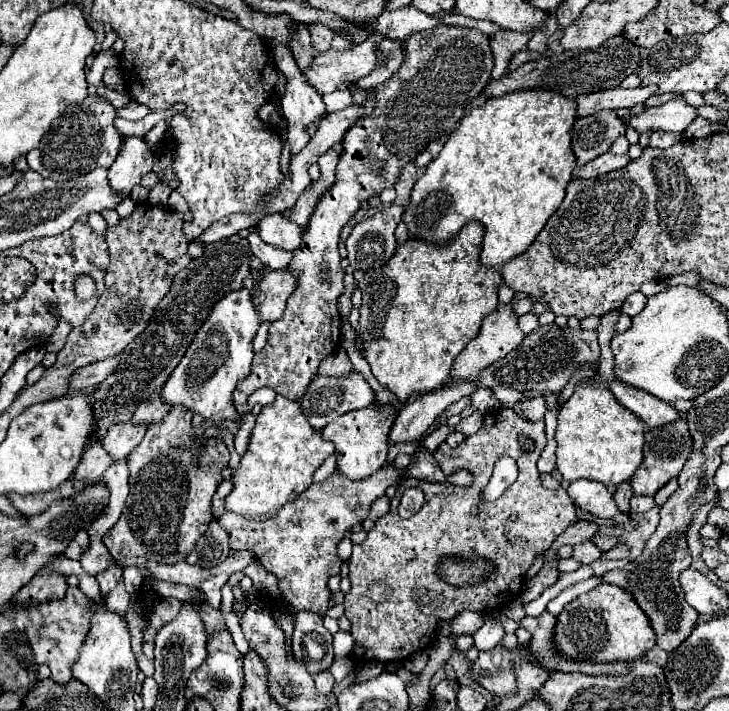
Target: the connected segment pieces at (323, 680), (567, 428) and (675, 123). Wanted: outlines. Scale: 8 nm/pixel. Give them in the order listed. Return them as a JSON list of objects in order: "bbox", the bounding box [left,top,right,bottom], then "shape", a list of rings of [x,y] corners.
[{"bbox":[314,670,334,694],"shape":[[[324,670],[322,674],[316,674],[316,676],[314,676],[314,680],[316,680],[316,688],[318,688],[318,692],[320,692],[320,694],[328,694],[328,692],[332,692],[334,676],[332,676],[328,670]]]},{"bbox":[556,384,644,486],"shape":[[[580,384],[558,412],[556,442],[556,468],[566,482],[588,478],[604,486],[620,484],[630,480],[642,464],[644,422],[618,404],[606,388]]]},{"bbox":[616,98,698,134],"shape":[[[672,98],[664,106],[646,108],[640,116],[628,116],[630,110],[616,110],[616,112],[626,124],[634,126],[638,132],[666,130],[682,134],[698,118],[698,108],[686,104],[684,98]]]}]

